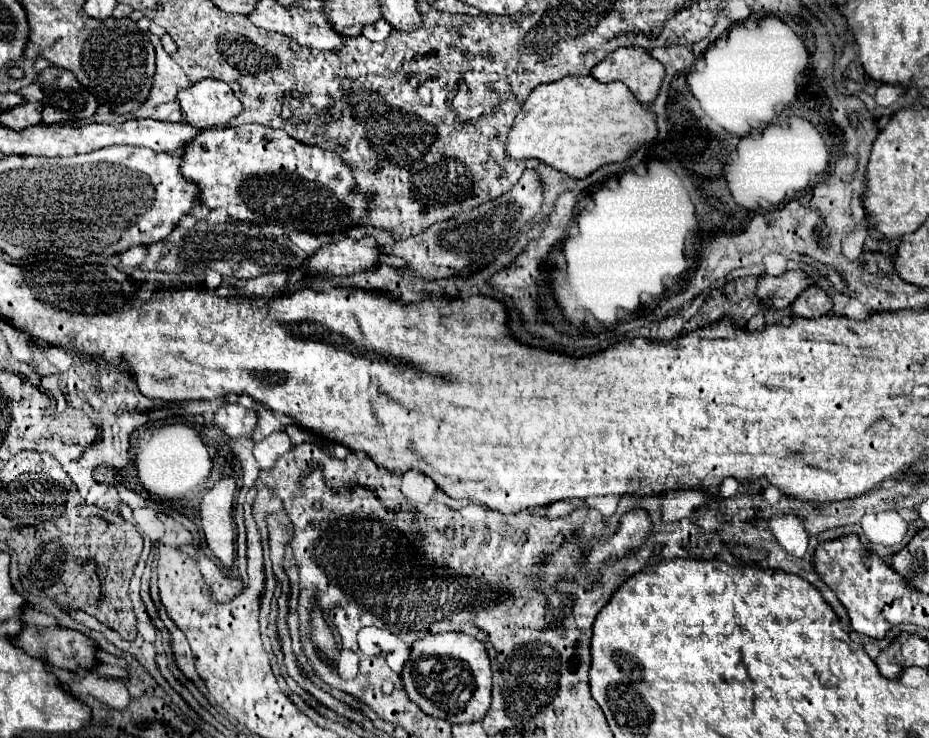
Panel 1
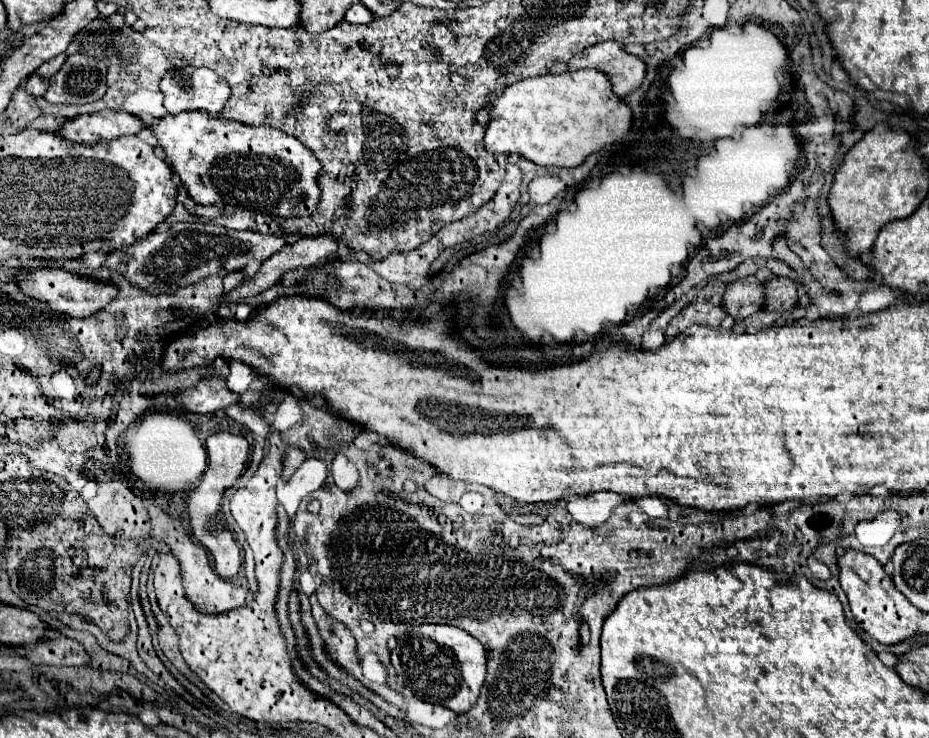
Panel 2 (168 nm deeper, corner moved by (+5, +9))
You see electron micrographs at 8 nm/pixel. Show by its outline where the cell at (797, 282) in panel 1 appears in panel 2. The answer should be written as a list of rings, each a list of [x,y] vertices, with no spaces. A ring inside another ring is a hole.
[[[752,275],[740,281],[728,283],[720,305],[738,323],[754,315],[756,311],[760,311],[762,301],[764,301],[764,285]]]

